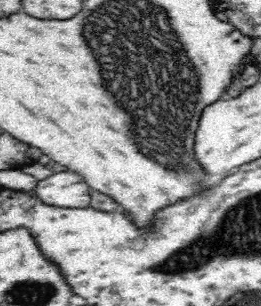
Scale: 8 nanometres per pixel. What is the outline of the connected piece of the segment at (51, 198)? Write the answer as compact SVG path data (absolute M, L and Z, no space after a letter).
M69 170L39 180L32 193L45 205L62 208L86 208L91 201L87 182Z

